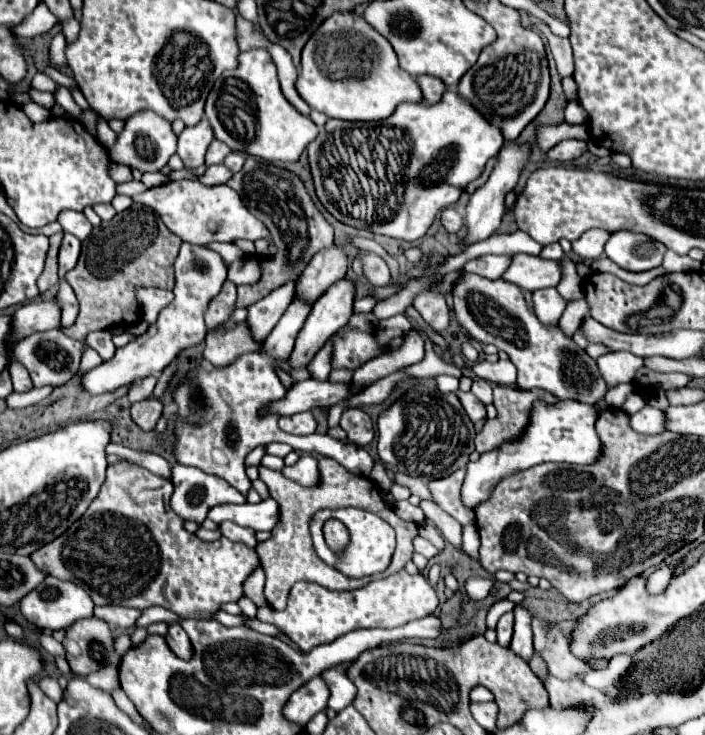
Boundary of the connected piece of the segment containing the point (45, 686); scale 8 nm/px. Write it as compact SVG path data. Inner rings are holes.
M41 678L39 680L39 688L51 698L51 700L55 700L55 702L59 702L61 698L63 698L63 690L61 690L61 686L57 684L57 680L55 678Z

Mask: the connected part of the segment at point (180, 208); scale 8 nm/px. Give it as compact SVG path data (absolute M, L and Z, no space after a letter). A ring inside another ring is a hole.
M185 178L185 180L173 180L163 186L155 186L145 190L139 196L133 196L135 202L141 202L161 214L163 224L177 234L181 240L191 244L209 244L209 242L233 242L237 238L247 240L259 240L267 238L269 230L265 224L261 224L243 204L241 196L229 188L223 186L203 186L197 178Z

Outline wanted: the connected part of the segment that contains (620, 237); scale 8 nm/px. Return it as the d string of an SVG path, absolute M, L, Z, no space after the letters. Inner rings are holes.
M613 232L605 244L605 254L621 268L631 272L645 272L661 266L665 246L639 232Z

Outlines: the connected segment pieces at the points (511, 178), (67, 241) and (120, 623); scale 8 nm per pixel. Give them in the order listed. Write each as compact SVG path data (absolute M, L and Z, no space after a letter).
M509 142L501 152L499 152L499 164L495 166L493 174L489 176L489 180L485 182L485 186L477 188L473 194L471 194L471 200L467 204L467 214L465 214L465 224L467 224L467 236L461 240L461 246L471 246L479 240L487 240L491 234L495 234L495 230L499 228L501 224L501 218L503 218L503 212L505 212L505 206L503 206L503 200L505 200L505 194L513 190L513 186L517 184L517 178L523 170L523 166L527 164L527 158L529 158L529 146L527 144L515 144L515 142Z
M65 234L59 248L59 276L61 278L77 264L79 252L81 252L81 242L75 236Z
M95 606L93 612L97 618L105 620L107 624L111 624L113 628L121 628L121 630L129 630L135 626L137 618L141 616L141 610L135 608L123 608L123 606Z

